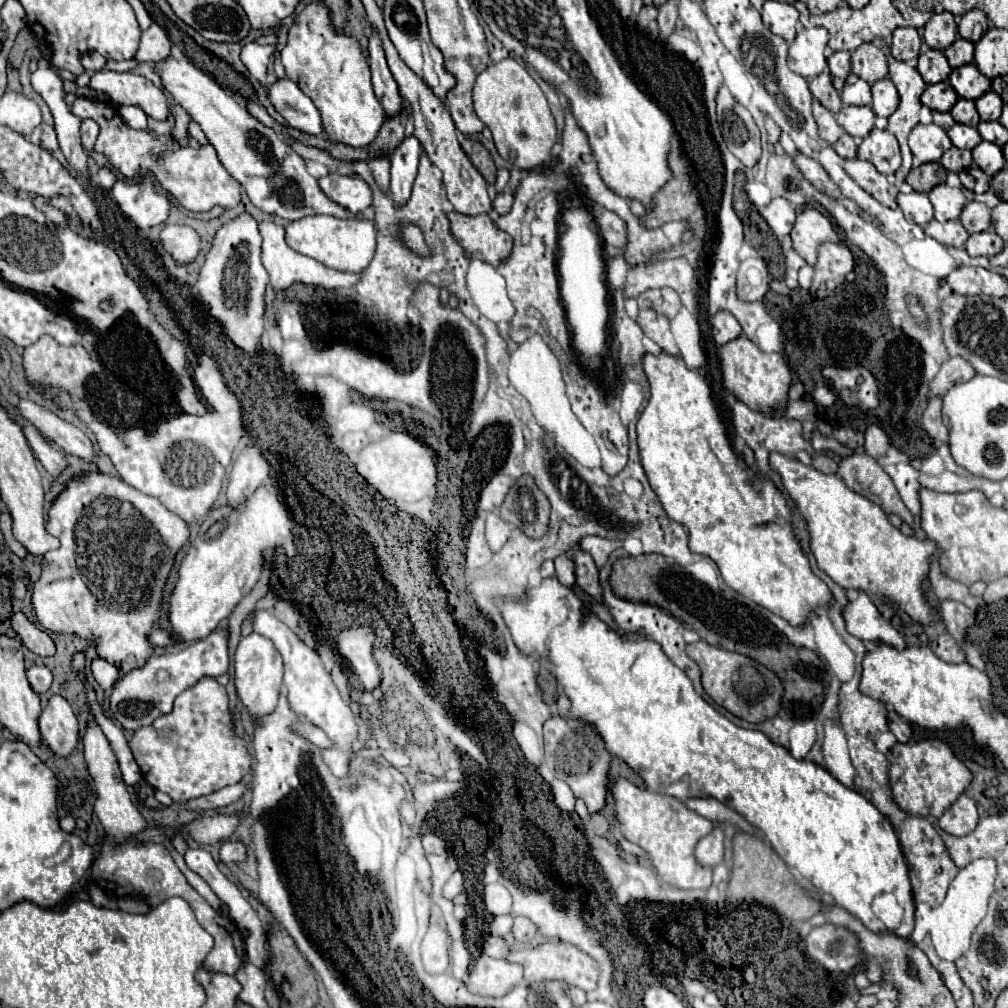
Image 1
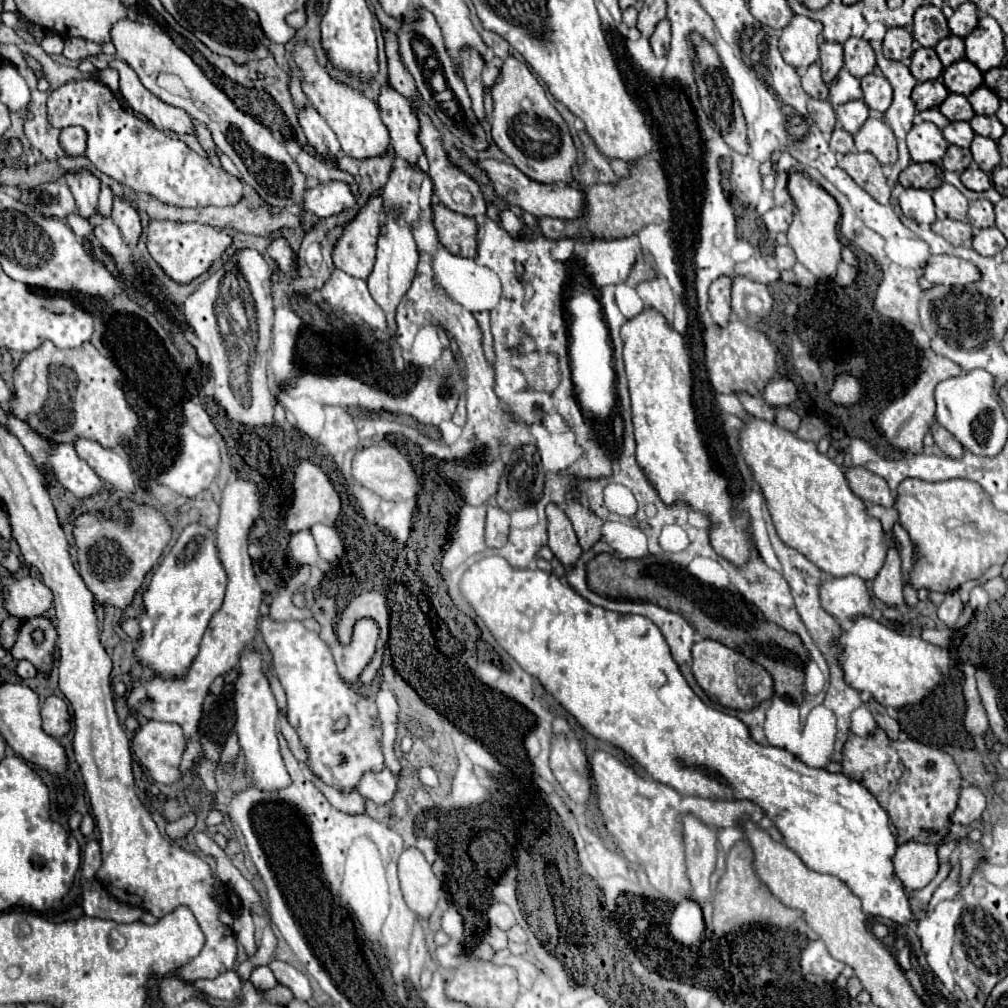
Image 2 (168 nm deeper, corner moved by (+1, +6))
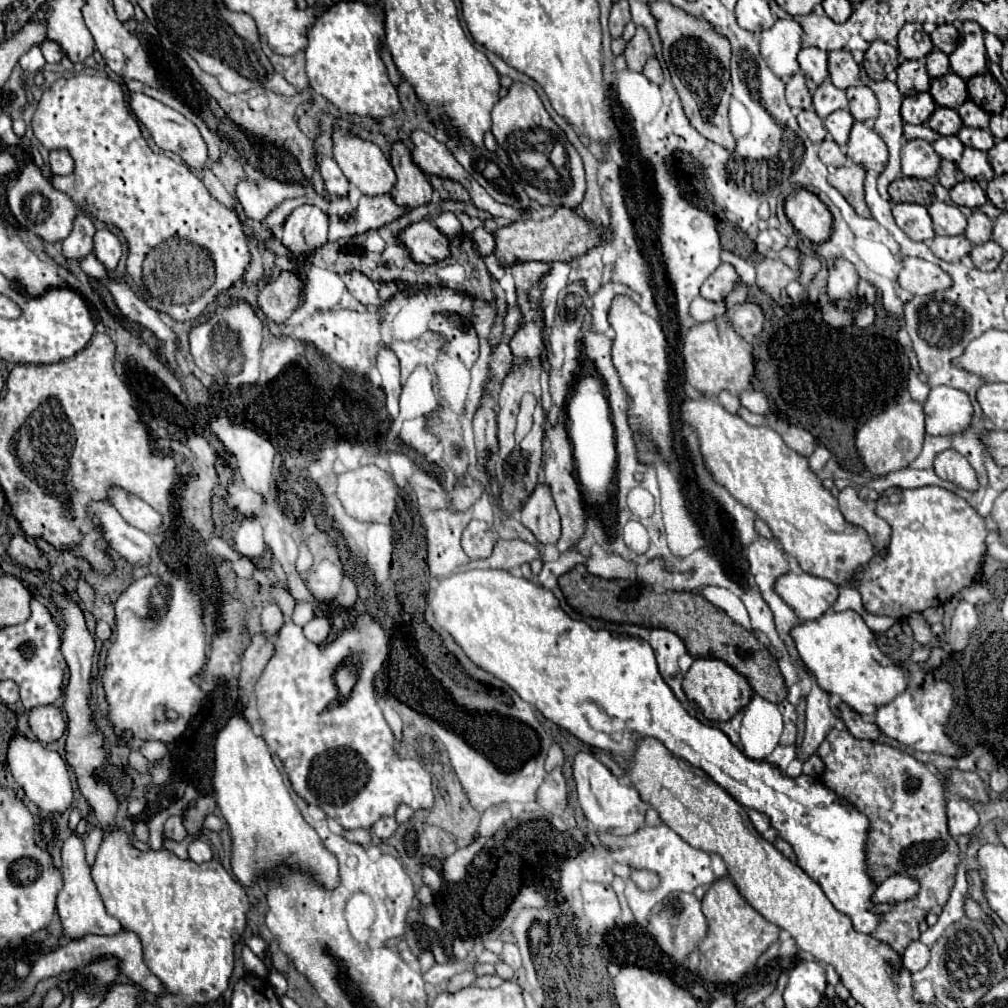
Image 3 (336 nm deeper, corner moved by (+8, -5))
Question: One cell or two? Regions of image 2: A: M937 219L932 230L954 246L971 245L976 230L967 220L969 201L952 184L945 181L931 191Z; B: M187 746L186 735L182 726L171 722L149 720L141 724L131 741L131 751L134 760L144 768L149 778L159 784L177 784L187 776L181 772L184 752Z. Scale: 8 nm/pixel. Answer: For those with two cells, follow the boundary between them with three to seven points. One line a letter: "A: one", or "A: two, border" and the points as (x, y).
A: two, border (937, 219), (952, 217), (964, 221)
B: one

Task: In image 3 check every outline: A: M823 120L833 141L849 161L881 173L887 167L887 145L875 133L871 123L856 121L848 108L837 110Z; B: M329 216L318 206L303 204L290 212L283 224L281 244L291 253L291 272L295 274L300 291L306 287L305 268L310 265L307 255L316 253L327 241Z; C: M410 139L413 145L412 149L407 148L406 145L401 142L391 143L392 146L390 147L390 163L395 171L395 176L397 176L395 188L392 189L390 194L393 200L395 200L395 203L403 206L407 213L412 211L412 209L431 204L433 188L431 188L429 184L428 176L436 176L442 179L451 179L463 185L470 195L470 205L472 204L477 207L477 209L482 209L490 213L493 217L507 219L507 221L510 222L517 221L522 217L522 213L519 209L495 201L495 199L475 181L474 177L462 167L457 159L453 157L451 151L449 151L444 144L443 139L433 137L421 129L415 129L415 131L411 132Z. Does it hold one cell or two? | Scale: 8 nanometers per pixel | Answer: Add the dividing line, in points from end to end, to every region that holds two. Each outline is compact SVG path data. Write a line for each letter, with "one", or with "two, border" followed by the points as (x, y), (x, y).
A: two, border (855, 121), (852, 123), (848, 135), (845, 152)
B: one
C: two, border (411, 149), (409, 152), (412, 162), (427, 176)

